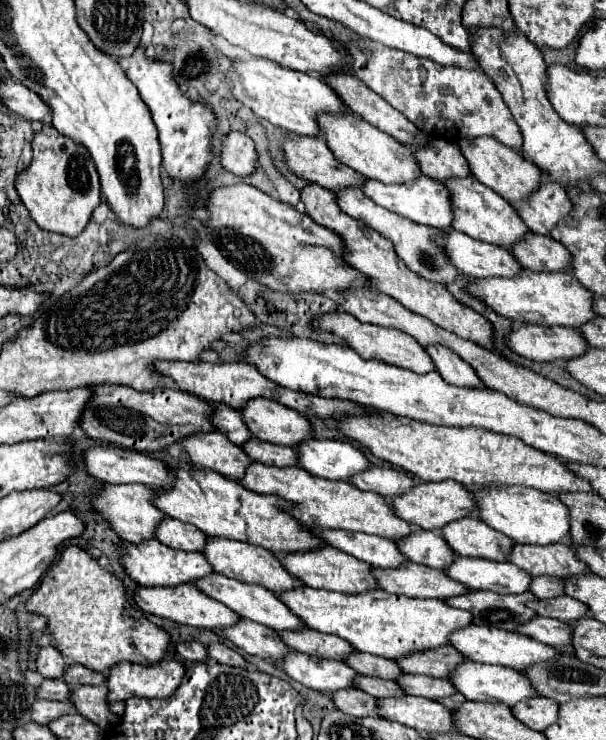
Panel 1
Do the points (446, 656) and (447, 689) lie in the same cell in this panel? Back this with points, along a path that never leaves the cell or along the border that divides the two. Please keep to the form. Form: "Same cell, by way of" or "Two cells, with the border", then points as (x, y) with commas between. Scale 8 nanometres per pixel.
Two cells, with the border (405, 673), (421, 674), (439, 679), (448, 679)

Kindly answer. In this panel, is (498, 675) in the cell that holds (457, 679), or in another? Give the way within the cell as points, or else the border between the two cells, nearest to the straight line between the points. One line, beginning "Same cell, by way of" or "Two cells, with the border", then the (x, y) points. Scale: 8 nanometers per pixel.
Same cell, by way of (478, 674)

